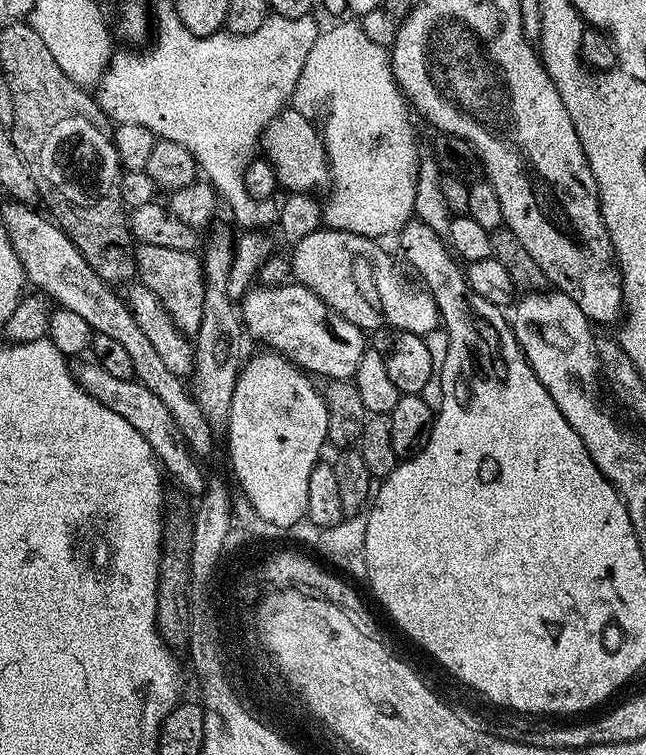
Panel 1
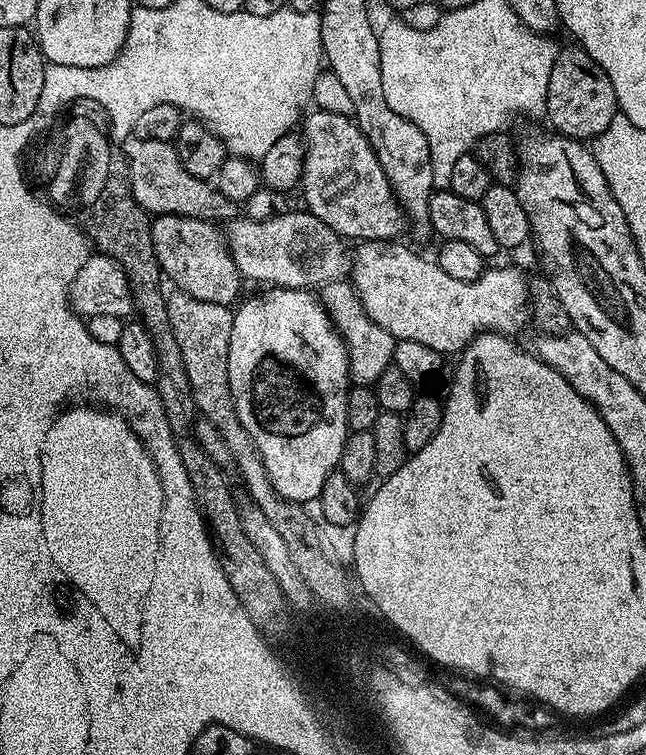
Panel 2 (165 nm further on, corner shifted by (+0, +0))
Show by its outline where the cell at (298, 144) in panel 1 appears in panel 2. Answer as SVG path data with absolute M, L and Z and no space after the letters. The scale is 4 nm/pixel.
M316 108L303 117L303 128L303 207L348 242L399 237L399 232L406 228L404 209L396 201L396 192L386 174L382 174L382 166L355 119L343 112Z

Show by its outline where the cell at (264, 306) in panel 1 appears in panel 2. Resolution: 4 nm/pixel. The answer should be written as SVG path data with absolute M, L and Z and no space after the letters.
M347 279L335 280L323 285L318 295L321 304L328 310L328 317L331 318L333 326L340 333L348 348L348 367L350 369L350 380L356 386L375 385L378 378L382 378L382 370L393 367L392 359L396 349L396 337L382 330L370 314L362 306L356 289L352 287Z

